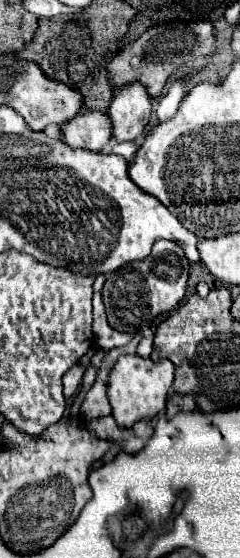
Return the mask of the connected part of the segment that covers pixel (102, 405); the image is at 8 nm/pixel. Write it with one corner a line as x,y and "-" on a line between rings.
96,376
92,388
84,396
84,402
80,408
80,417
84,420
90,420
90,418
106,416
106,414
110,414
110,410
112,408
110,408
110,402
106,398
106,384

